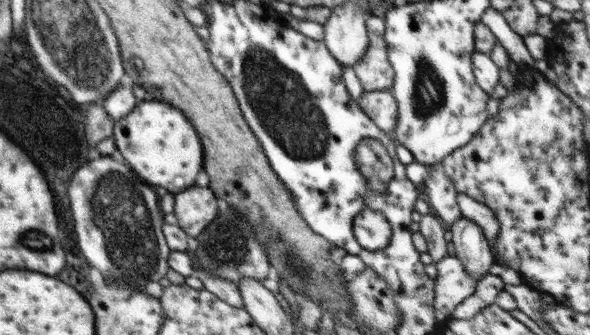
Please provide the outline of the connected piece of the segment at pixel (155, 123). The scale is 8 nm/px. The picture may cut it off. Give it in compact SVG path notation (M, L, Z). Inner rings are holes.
M142 102L115 124L116 146L140 178L170 192L182 192L194 186L202 170L202 144L194 126L178 108L166 102Z

